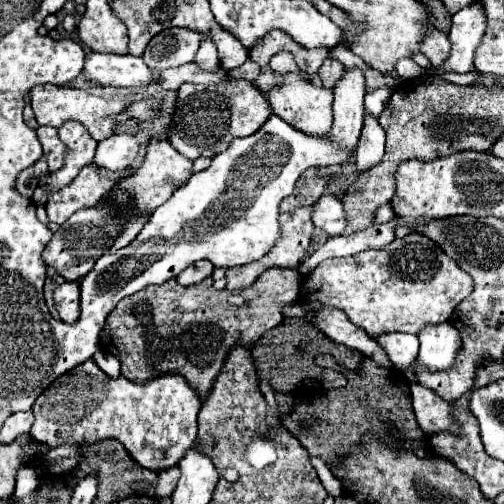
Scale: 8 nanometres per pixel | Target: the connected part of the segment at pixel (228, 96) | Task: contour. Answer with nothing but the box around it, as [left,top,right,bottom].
[170,80,272,158]

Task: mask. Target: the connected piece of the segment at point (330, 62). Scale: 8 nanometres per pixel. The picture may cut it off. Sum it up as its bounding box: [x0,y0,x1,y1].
[318,56,344,88]

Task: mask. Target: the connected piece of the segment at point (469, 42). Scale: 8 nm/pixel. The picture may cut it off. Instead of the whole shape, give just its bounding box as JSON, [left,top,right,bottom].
[424,2,486,74]

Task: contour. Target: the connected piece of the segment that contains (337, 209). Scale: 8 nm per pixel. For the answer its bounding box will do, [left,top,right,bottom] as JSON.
[312,194,346,236]

